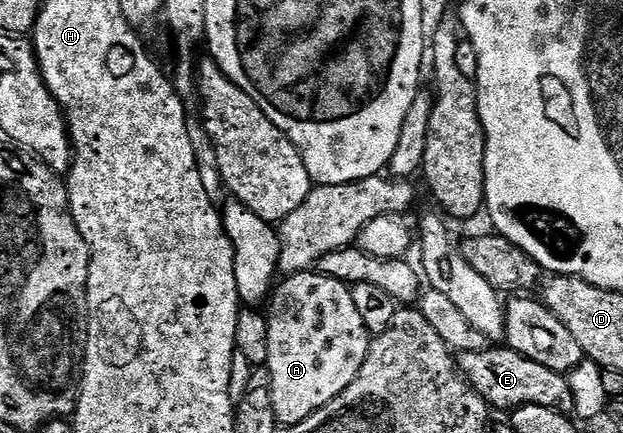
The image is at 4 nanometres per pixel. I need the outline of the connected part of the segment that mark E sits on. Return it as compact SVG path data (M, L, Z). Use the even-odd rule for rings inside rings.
M491 345L486 350L476 353L461 353L457 356L456 362L459 371L466 376L467 383L472 385L472 389L476 393L480 393L480 397L490 404L491 408L510 407L509 409L517 409L528 405L540 405L541 407L553 407L561 411L563 415L574 415L574 398L569 378L563 372L548 369L548 365L540 365L520 353L511 351L505 345Z

